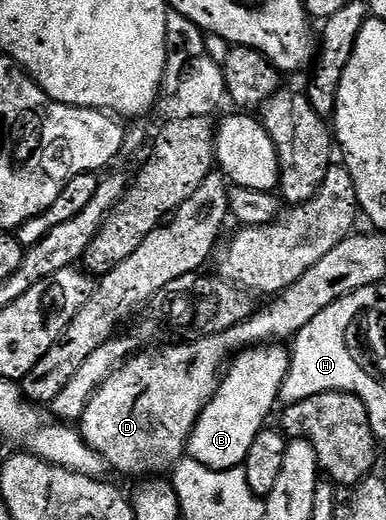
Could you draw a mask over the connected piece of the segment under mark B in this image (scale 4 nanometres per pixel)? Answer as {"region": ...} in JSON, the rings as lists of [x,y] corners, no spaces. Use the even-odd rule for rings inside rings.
{"region":[[[254,345],[238,350],[232,356],[227,370],[218,382],[217,392],[210,397],[208,405],[205,406],[193,427],[187,448],[188,458],[199,461],[199,465],[207,465],[207,469],[215,469],[216,471],[226,471],[244,464],[247,452],[251,450],[255,437],[260,431],[266,430],[268,423],[265,422],[268,421],[273,406],[281,399],[281,386],[289,372],[290,356],[290,352],[286,348],[284,351],[281,347],[284,346]]]}

